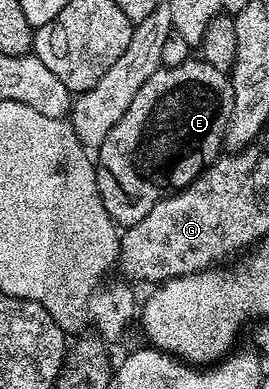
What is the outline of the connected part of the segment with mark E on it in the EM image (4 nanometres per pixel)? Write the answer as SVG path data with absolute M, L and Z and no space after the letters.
M190 58L179 66L162 66L155 70L139 87L123 118L111 128L95 152L97 189L113 223L122 229L135 226L135 222L147 218L151 206L165 196L182 192L209 165L215 163L225 147L225 135L234 106L232 79L203 59Z

